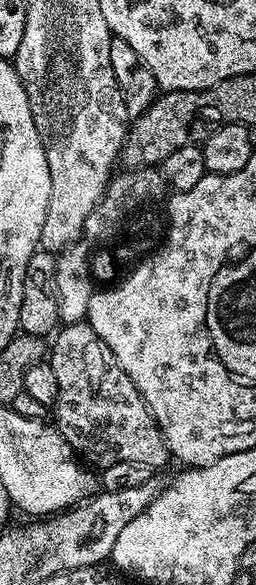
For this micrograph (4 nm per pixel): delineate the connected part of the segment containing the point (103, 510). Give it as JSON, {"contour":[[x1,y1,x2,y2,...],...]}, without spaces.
{"contour":[[137,489,120,490,116,492,101,491,93,493,80,504,73,500,68,504,56,505,56,508,44,509,43,511,32,511,19,504,20,532,29,532,29,529,40,528,40,524,52,524,52,520,64,520,64,516,76,516,76,520,84,520,88,516,88,532,84,532,84,540,80,540,80,560,88,560,92,567,97,567,111,557,114,544,122,532,126,522,136,517,141,509,147,507,149,497,138,494]]}

